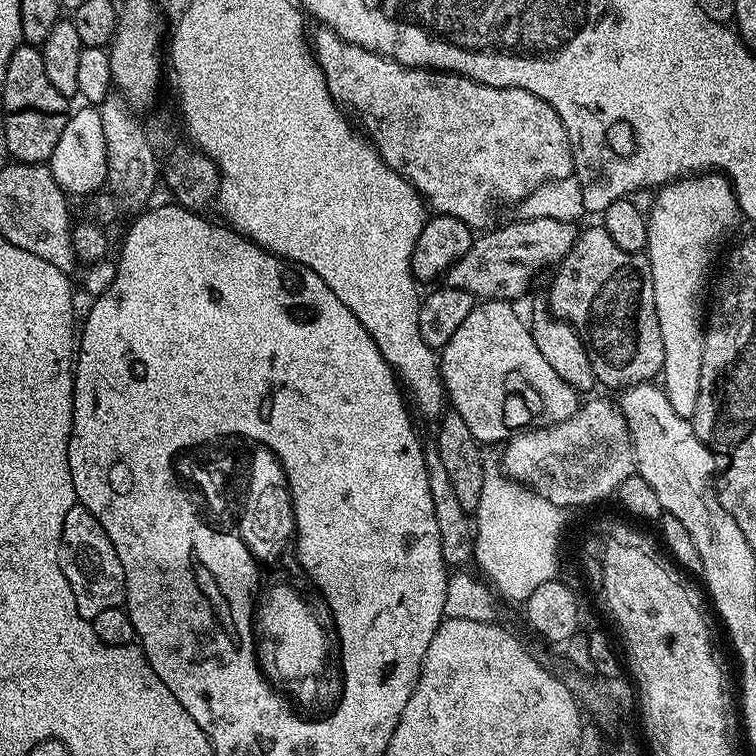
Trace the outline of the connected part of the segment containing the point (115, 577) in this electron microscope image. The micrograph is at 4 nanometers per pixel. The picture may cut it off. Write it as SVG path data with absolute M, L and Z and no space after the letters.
M79 502L66 514L60 539L60 565L70 590L74 590L74 602L78 602L78 614L92 621L102 610L121 607L126 600L126 582L122 562L106 534L102 522Z

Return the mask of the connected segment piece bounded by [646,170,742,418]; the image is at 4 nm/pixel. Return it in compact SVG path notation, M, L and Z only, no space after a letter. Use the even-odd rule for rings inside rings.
M716 170L675 179L671 184L663 185L655 196L652 209L649 207L646 212L646 255L654 282L658 326L662 330L662 387L675 412L690 418L694 406L698 406L698 390L702 382L706 300L704 304L700 291L708 284L708 264L715 262L720 243L731 234L736 223L741 223L742 213L732 183Z

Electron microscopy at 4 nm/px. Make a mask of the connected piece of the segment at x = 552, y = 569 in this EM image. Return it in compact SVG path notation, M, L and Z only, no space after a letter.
M485 471L482 498L474 513L474 564L492 579L492 584L508 600L523 602L542 586L542 582L557 579L560 568L560 535L564 532L565 513L537 492L516 483L503 471Z

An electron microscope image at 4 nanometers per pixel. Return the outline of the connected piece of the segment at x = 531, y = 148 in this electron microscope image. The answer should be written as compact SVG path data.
M320 26L317 27L316 37L313 35L310 40L310 47L316 57L318 66L328 83L328 89L333 98L341 105L349 106L356 111L355 119L360 119L359 127L366 133L367 139L372 141L378 155L402 178L406 178L413 184L424 198L424 203L433 213L441 216L453 216L462 222L466 222L473 230L480 230L485 227L488 215L492 212L492 200L516 200L523 201L534 190L538 190L543 184L550 183L551 180L566 180L573 175L572 166L572 143L568 140L566 126L562 118L542 98L538 98L532 92L527 92L521 88L495 88L479 84L476 80L471 80L469 76L457 76L454 72L442 72L431 68L408 68L405 64L399 64L397 60L389 60L386 56L379 56L377 52L366 50L357 44L346 42L334 30Z

